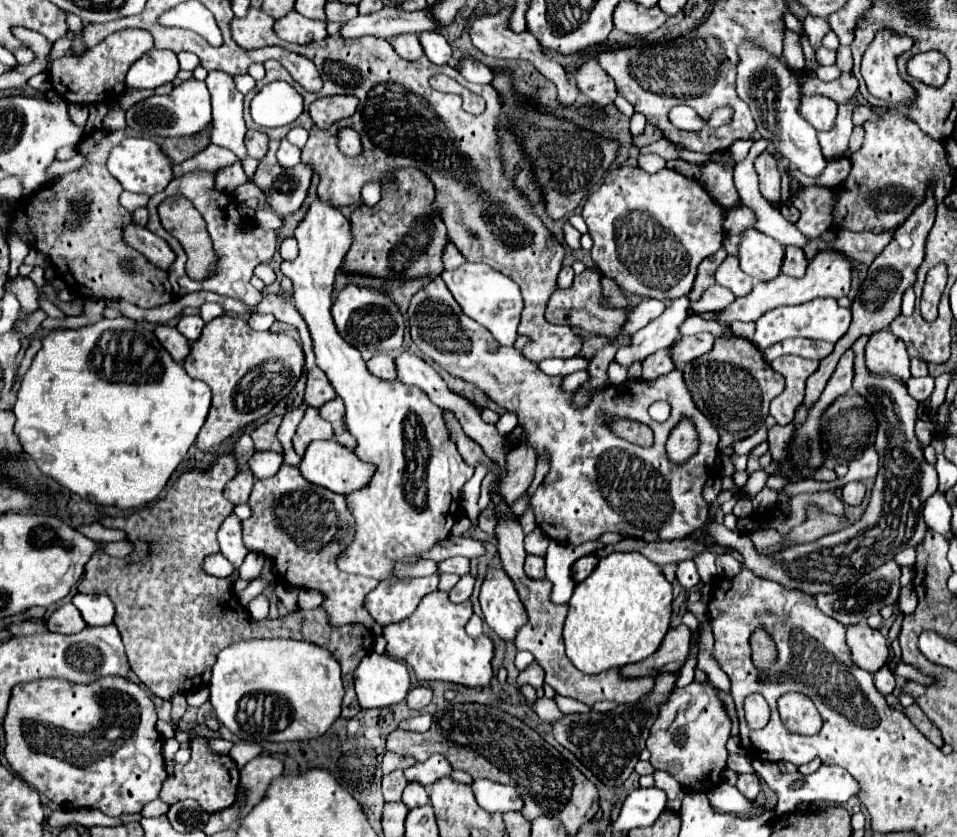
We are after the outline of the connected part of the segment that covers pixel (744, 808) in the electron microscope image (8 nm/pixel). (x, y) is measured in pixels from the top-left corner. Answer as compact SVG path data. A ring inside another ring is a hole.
M720 782L720 786L714 786L714 790L706 792L706 796L710 798L710 804L718 812L748 814L750 810L756 810L756 804L750 802L750 800L746 800L742 794L738 794L738 788L730 786L728 782Z

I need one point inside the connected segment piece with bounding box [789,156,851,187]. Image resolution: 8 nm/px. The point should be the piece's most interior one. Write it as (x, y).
(835, 173)

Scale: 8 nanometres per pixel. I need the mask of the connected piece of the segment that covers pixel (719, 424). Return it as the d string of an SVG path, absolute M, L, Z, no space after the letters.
M738 336L716 338L714 348L708 354L684 366L684 382L698 410L702 410L716 426L720 434L718 448L728 456L732 456L732 442L748 438L760 428L762 420L768 416L770 402L784 390L784 378L772 370L752 342Z

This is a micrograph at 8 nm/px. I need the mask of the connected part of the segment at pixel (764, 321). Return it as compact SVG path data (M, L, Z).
M816 298L814 302L804 302L798 306L788 306L788 308L774 308L768 314L764 314L756 322L756 334L754 334L754 344L764 350L776 342L782 342L786 338L812 338L812 340L828 340L828 342L838 342L850 326L850 310L838 306L834 298Z

